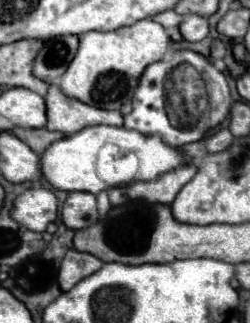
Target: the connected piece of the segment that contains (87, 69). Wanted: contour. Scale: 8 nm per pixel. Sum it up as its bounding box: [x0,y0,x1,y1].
[62,19,170,109]

